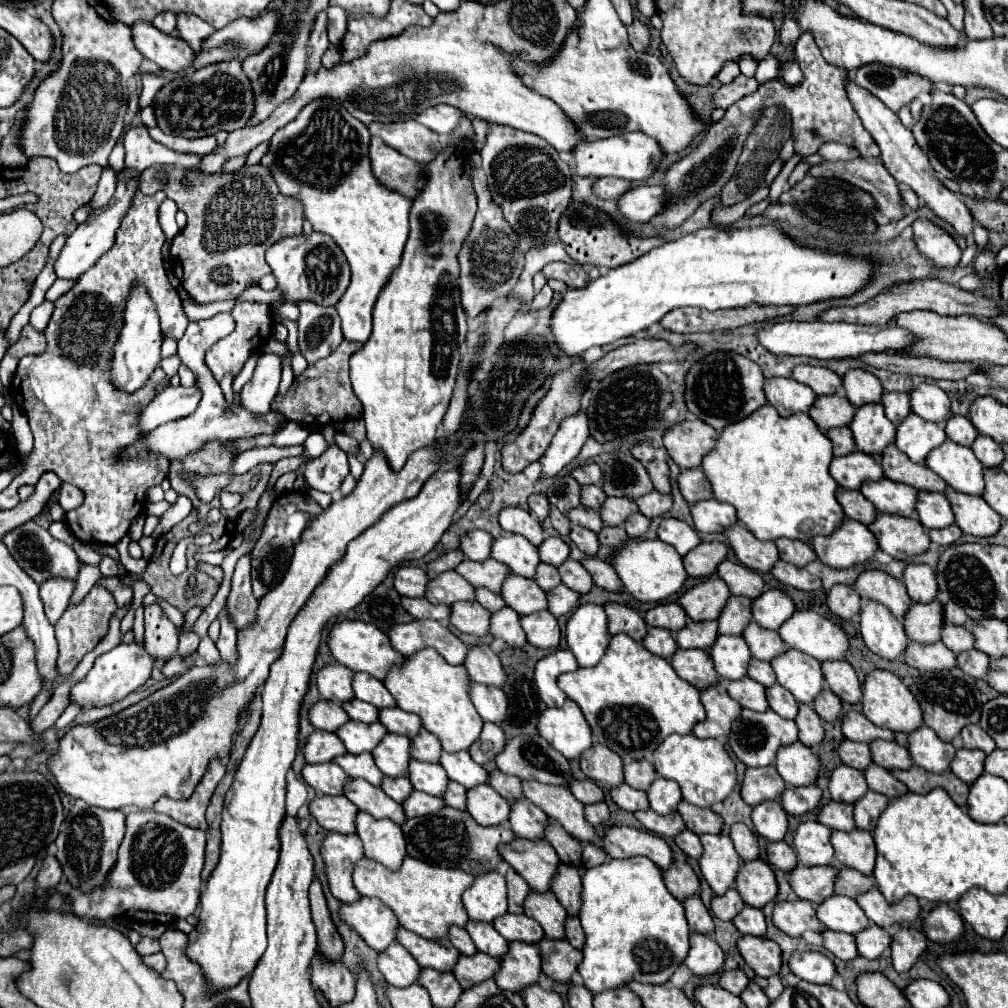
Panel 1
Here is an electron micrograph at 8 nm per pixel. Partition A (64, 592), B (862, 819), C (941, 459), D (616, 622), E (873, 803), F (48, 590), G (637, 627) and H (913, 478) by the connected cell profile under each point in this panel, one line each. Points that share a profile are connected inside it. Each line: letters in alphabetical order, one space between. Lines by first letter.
A F
B E
C
D G
H

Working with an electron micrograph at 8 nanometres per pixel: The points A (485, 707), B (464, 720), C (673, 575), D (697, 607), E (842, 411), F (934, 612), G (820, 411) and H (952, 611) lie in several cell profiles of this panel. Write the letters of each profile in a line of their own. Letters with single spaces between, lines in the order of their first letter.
A
B
C
D
E G
F
H

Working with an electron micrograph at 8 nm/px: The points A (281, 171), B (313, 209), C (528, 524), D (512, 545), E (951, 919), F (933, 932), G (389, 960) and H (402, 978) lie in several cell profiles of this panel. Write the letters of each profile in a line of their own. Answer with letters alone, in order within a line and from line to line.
A B
C
D
E F
G H

